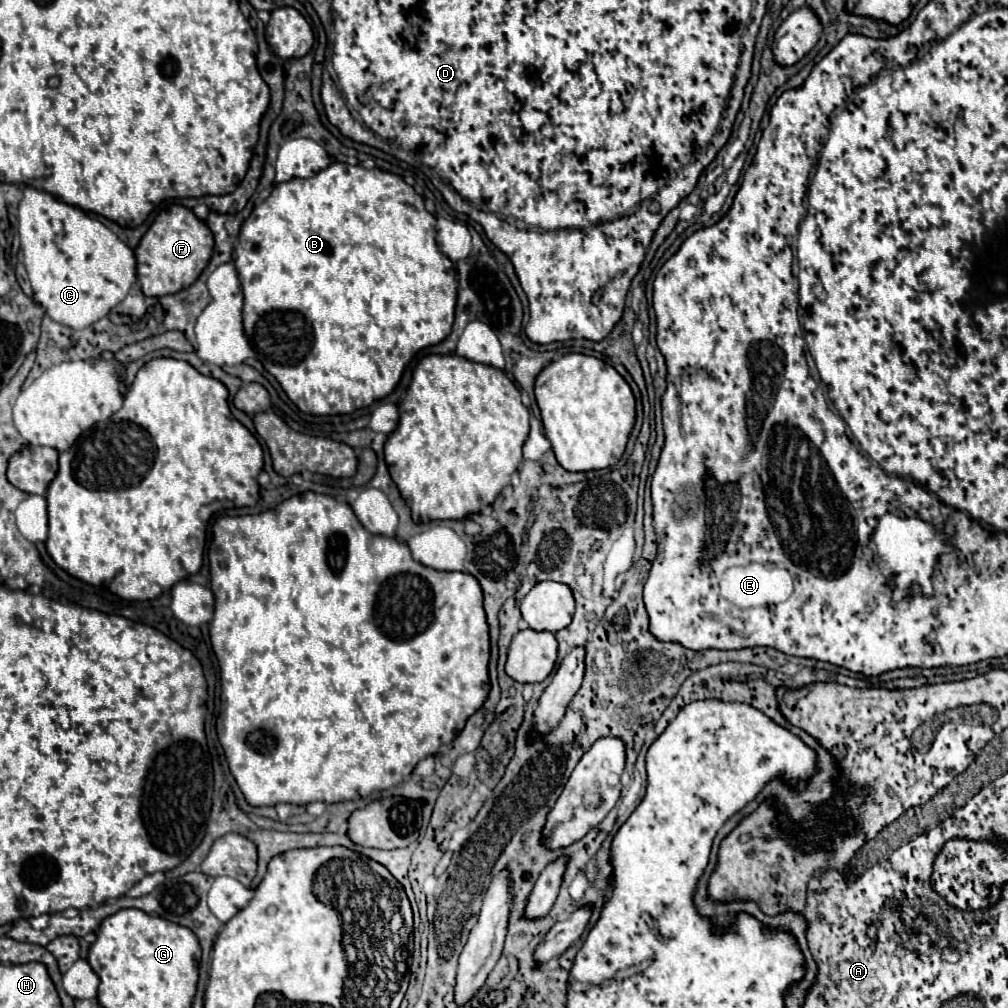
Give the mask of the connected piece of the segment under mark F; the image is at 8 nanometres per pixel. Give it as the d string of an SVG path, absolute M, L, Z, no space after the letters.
M171 205L165 211L161 211L157 215L157 219L153 221L153 225L149 227L149 231L143 235L141 243L135 249L135 257L137 257L137 281L141 285L141 291L147 297L163 297L163 295L171 295L177 293L181 289L187 289L189 285L193 285L197 281L197 277L201 275L201 271L207 267L209 259L213 253L213 235L209 231L209 227L205 225L205 221L197 219L195 213L183 205Z

